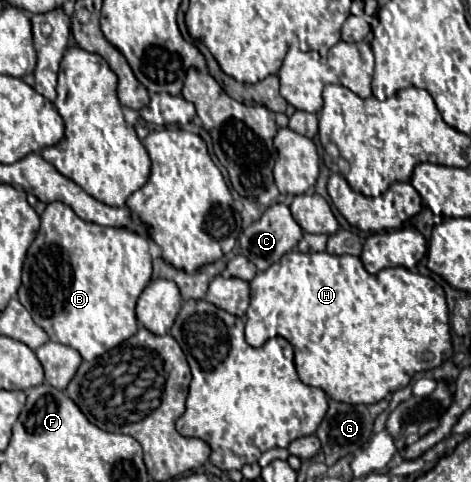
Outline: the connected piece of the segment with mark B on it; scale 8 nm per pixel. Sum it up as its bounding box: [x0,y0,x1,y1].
[18,202,152,360]

